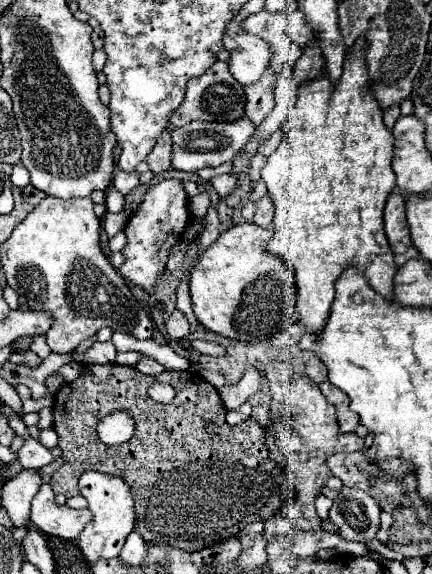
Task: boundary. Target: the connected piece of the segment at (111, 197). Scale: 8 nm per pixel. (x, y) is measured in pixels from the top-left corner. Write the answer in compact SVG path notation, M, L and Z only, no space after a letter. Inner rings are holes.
M110 188L110 190L106 192L106 208L108 208L108 212L112 212L112 214L122 212L122 210L124 210L124 196L122 196L118 190Z

